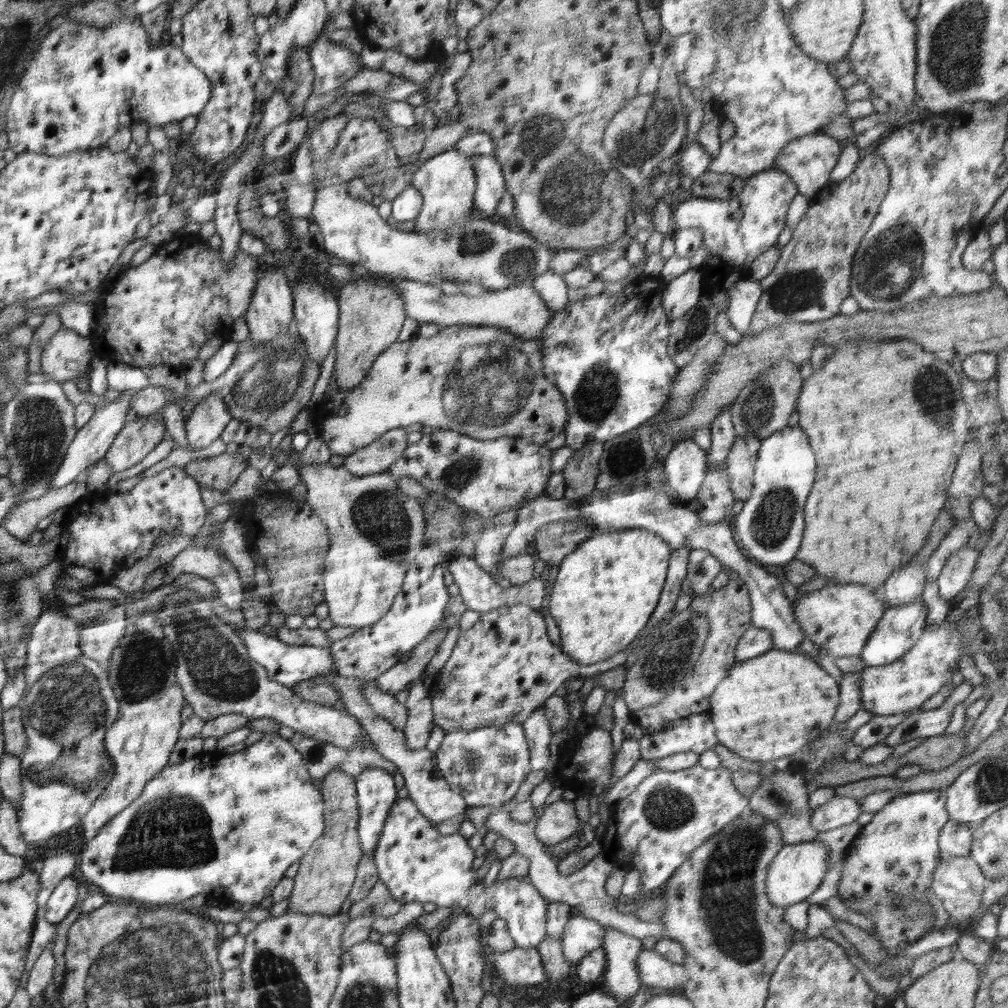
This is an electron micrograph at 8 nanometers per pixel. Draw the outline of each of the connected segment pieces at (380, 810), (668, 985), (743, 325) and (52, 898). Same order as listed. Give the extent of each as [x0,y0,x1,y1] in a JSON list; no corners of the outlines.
[[355,768,400,855],[638,950,687,992],[727,278,762,335],[44,874,78,925]]

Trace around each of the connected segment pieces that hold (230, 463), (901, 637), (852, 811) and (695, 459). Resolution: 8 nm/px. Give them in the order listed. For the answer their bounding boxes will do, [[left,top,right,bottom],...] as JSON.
[[183,452,246,493],[860,597,928,668],[810,796,860,833],[663,439,708,502]]

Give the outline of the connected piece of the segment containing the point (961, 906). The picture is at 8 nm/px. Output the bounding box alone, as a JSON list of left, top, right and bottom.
[930,856,988,932]

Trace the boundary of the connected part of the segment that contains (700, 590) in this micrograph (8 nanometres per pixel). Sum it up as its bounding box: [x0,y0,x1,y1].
[686,549,724,597]

